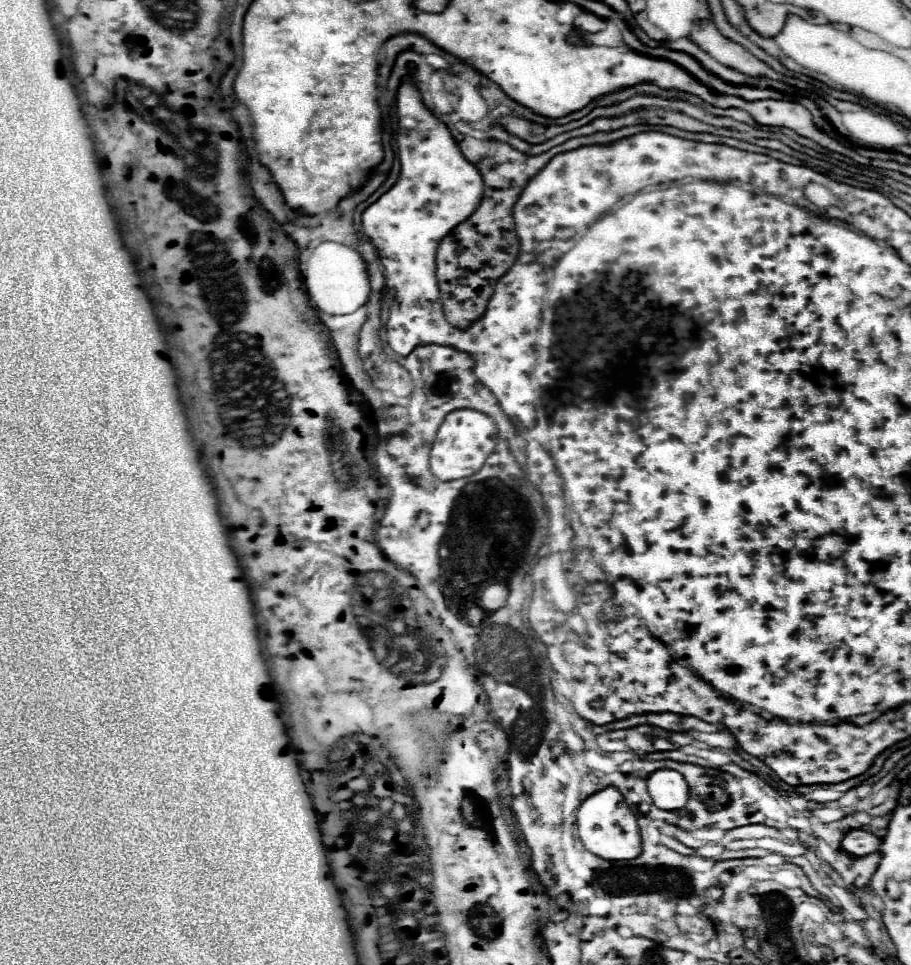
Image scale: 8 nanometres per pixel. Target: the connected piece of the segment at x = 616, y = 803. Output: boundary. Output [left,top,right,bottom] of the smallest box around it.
[577,786,641,860]

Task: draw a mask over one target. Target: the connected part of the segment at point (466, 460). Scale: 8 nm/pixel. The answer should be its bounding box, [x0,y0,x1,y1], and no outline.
[431,410,497,480]

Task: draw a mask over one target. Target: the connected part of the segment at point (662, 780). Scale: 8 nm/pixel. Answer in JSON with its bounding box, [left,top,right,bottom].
[647,770,689,810]

